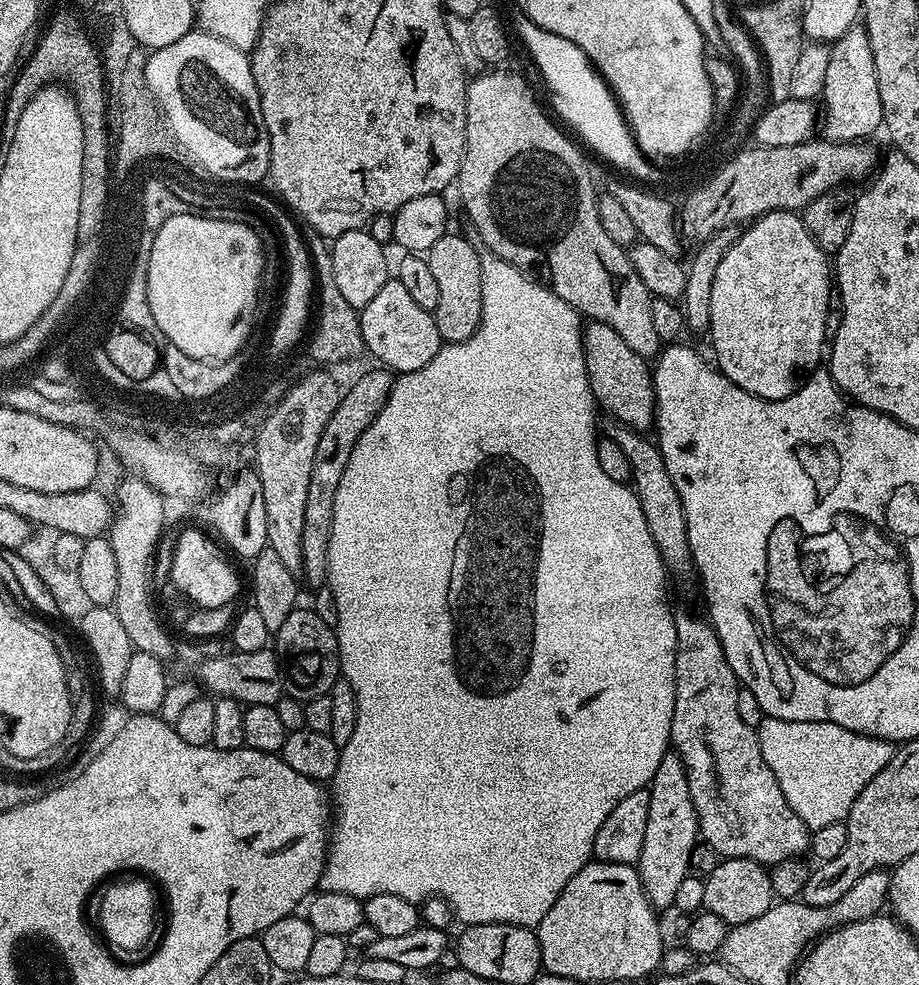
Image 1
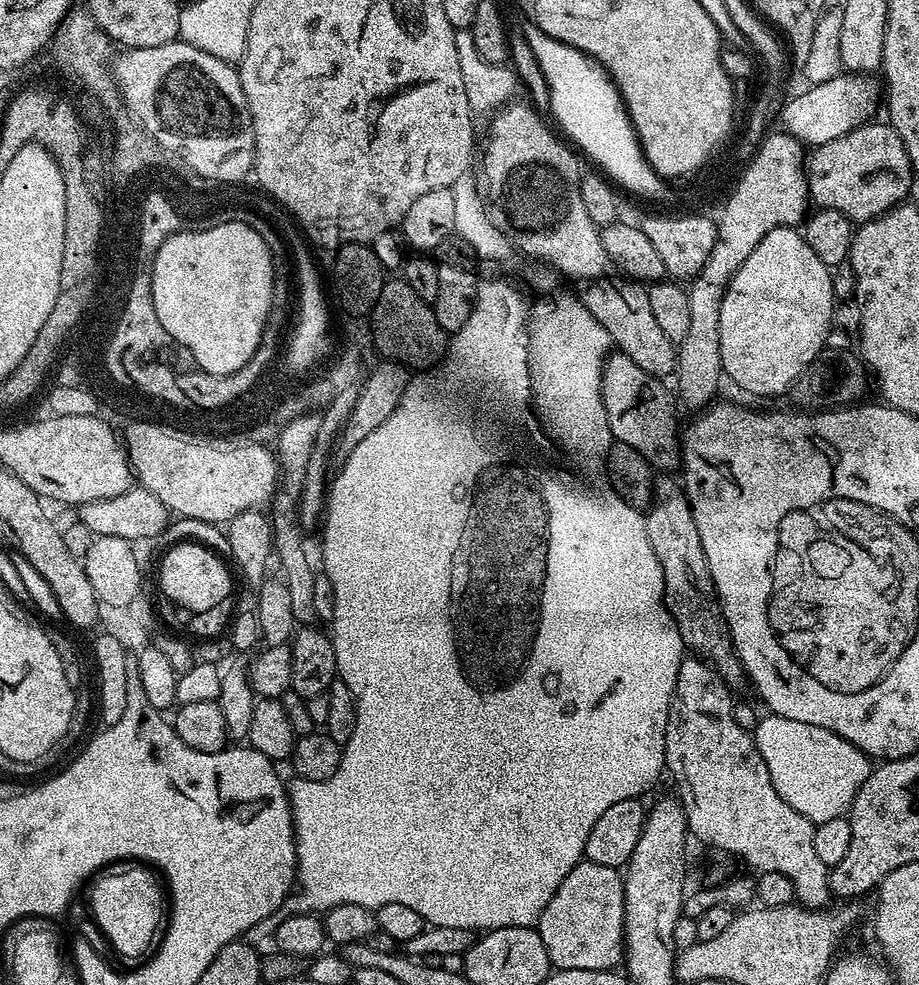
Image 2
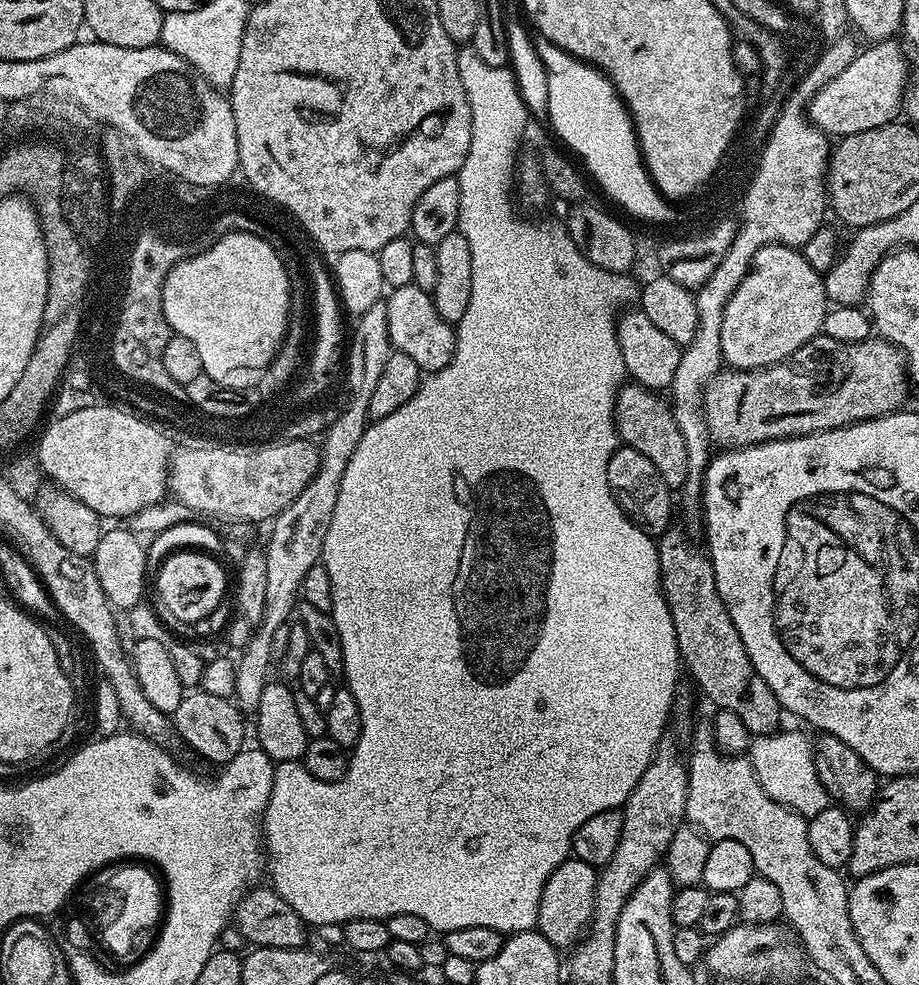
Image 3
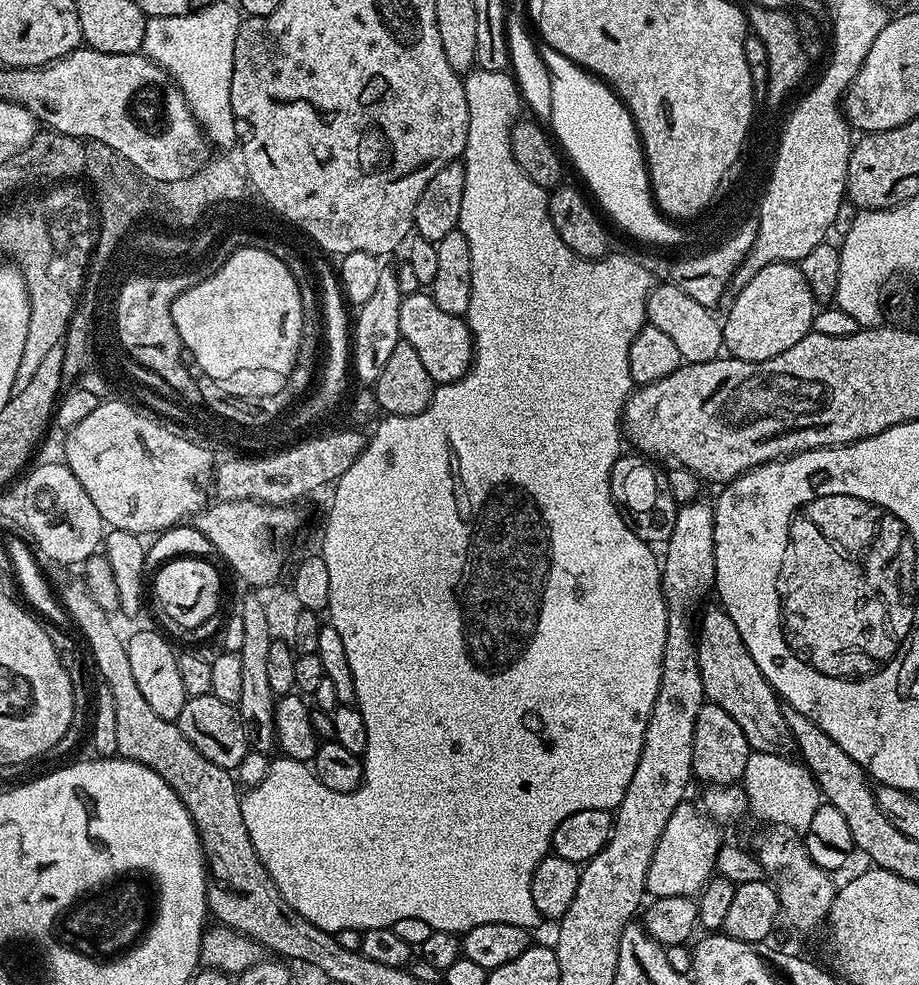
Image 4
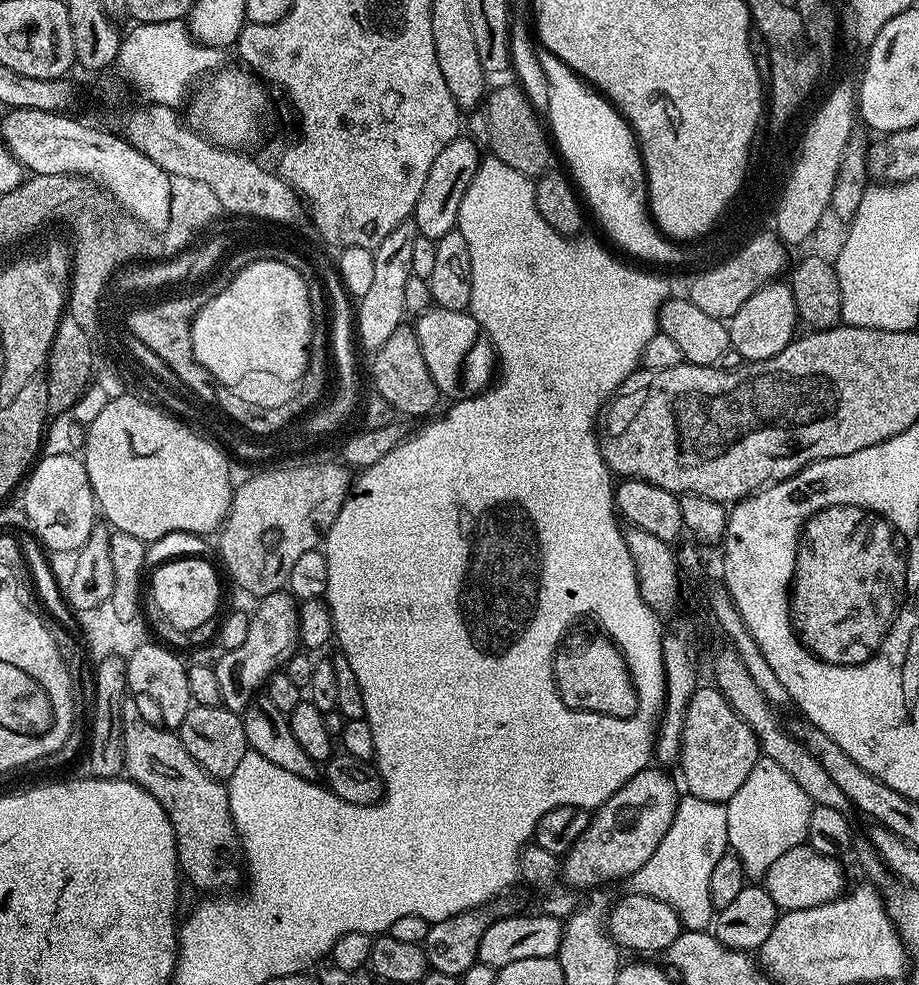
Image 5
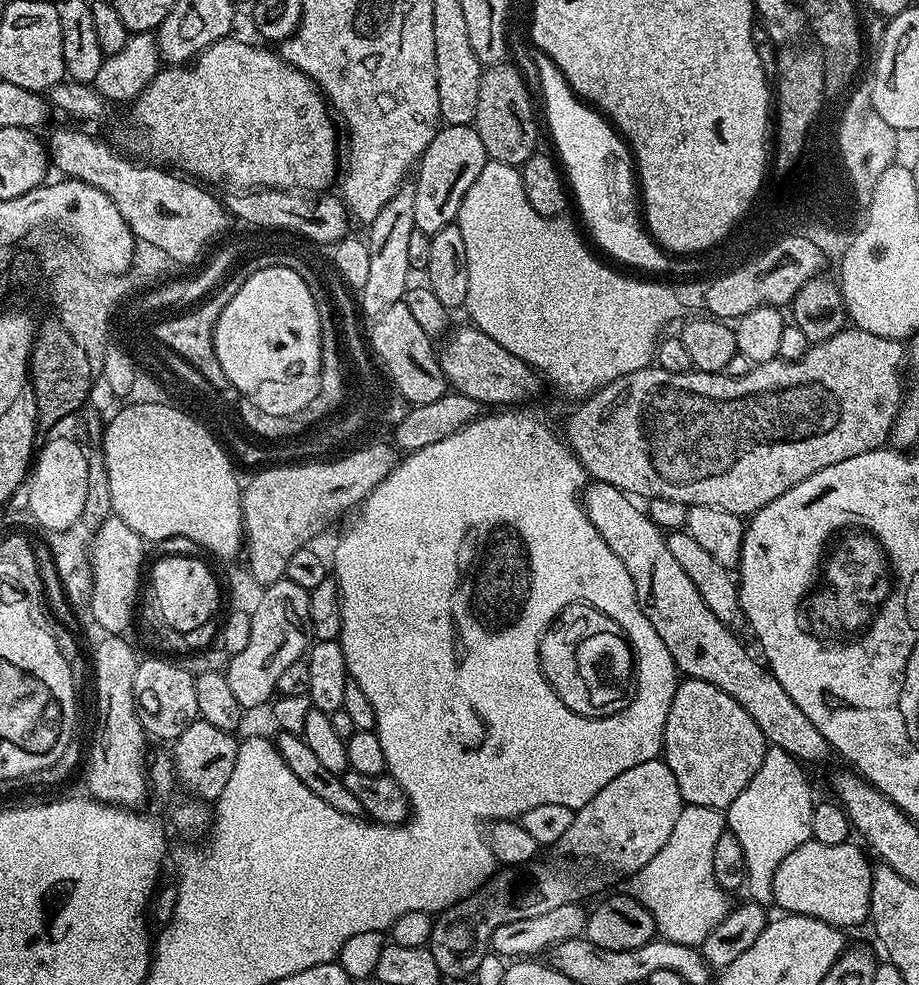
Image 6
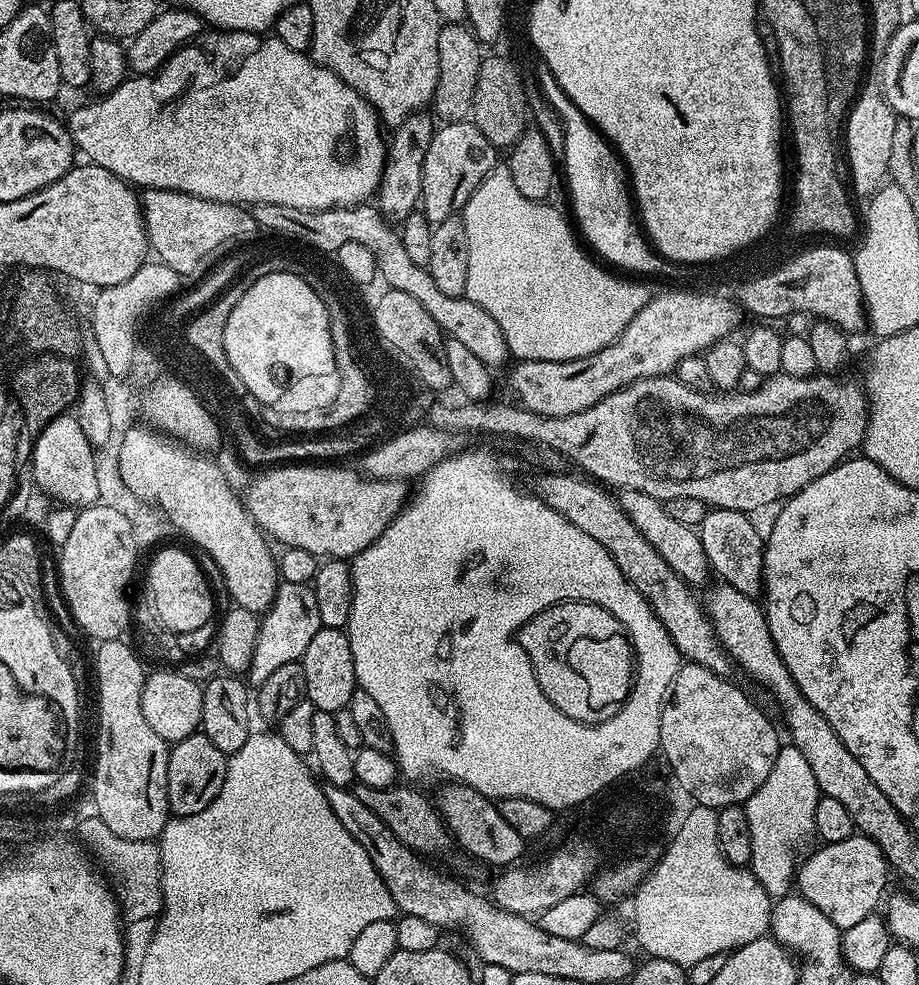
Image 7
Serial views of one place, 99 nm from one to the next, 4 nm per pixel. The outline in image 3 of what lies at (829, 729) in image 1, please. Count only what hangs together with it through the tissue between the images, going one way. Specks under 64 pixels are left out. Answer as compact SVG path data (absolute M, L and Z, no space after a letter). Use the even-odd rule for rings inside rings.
M777 730L768 736L755 737L749 743L747 758L752 763L758 782L762 782L762 790L774 798L782 806L805 818L811 818L830 807L828 791L818 782L818 774L814 770L811 739L807 740L800 732L784 732Z

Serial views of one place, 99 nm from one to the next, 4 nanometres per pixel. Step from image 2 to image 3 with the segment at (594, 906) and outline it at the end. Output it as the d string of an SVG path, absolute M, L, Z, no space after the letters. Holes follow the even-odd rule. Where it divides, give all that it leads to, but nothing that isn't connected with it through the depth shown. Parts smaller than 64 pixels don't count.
M575 858L564 860L542 886L536 928L558 950L568 950L587 933L592 922L597 869Z

